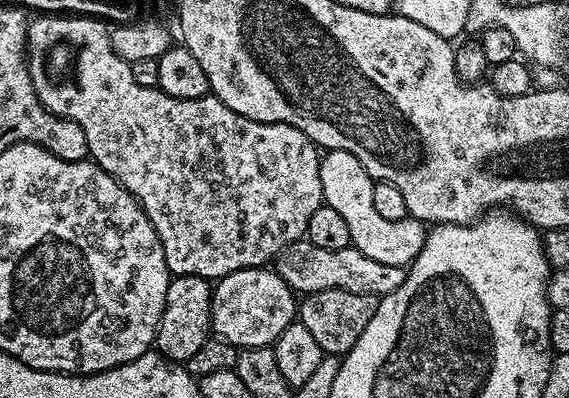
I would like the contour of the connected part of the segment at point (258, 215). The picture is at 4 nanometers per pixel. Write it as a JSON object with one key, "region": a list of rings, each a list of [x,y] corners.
{"region":[[[38,16],[31,21],[26,36],[26,49],[30,63],[32,84],[36,88],[36,96],[44,104],[46,110],[59,114],[61,118],[72,120],[84,128],[84,136],[88,136],[89,157],[108,176],[112,176],[122,187],[142,205],[143,212],[152,220],[156,228],[156,236],[160,236],[160,244],[164,248],[164,260],[168,264],[171,275],[200,276],[207,280],[217,280],[228,276],[237,270],[266,266],[273,263],[283,249],[294,242],[301,242],[306,238],[308,220],[312,220],[312,212],[320,208],[322,189],[320,188],[320,157],[319,147],[313,140],[304,136],[300,128],[292,128],[288,124],[279,122],[257,122],[248,120],[248,116],[240,116],[240,112],[232,112],[222,101],[213,96],[197,98],[196,100],[180,100],[168,96],[153,86],[141,86],[132,80],[130,63],[126,62],[116,52],[112,52],[110,30],[105,21],[94,16]]]}

